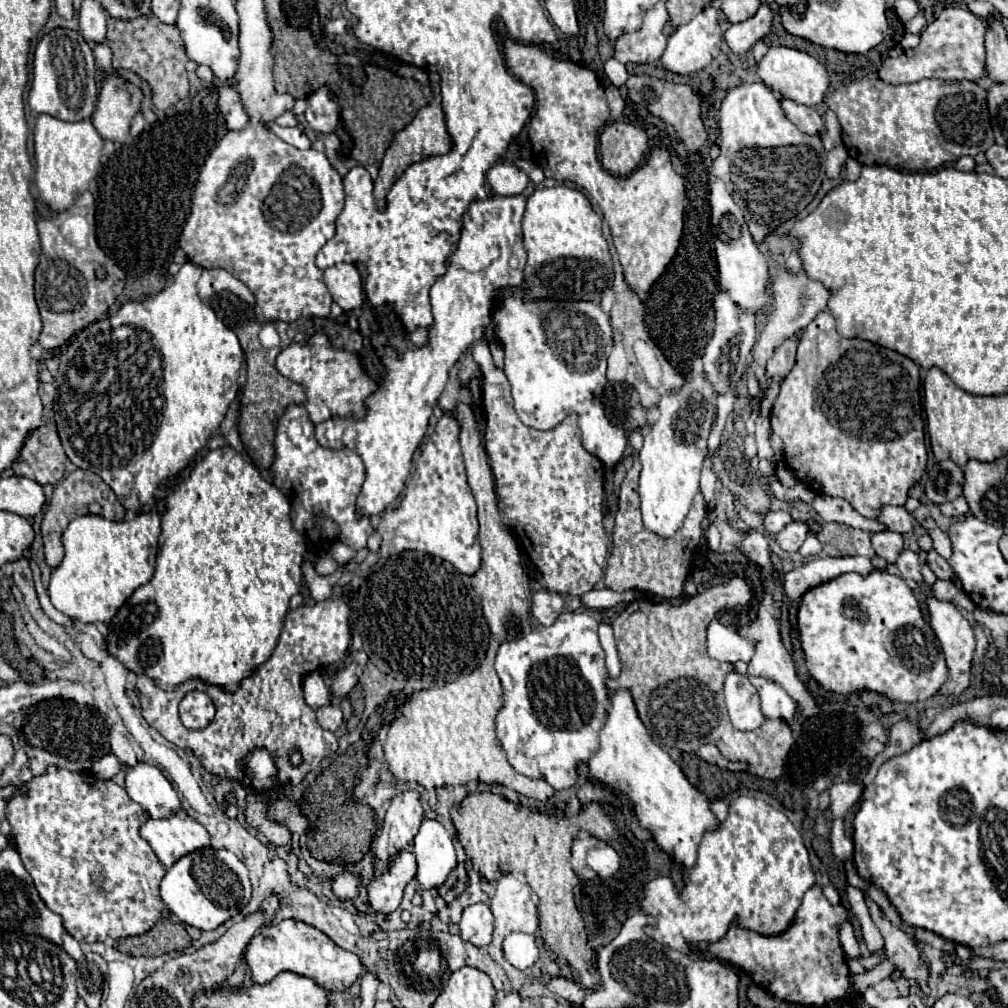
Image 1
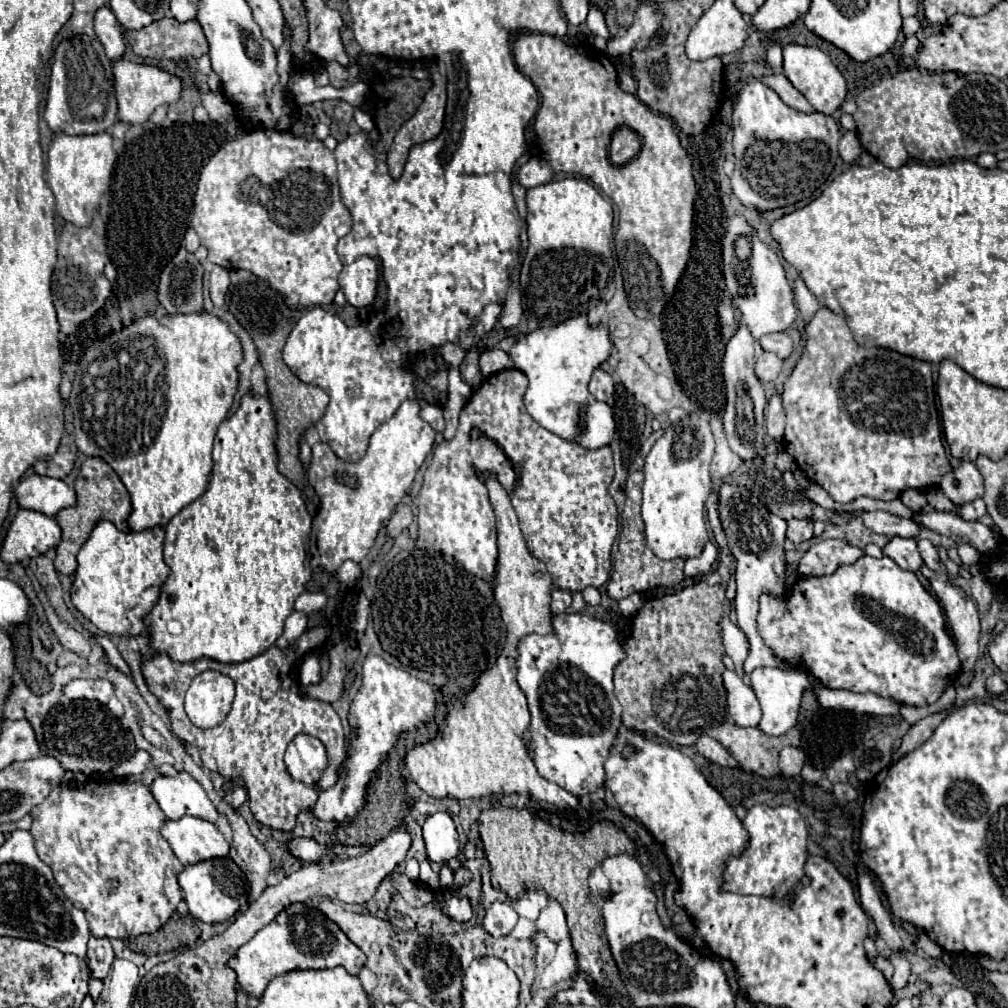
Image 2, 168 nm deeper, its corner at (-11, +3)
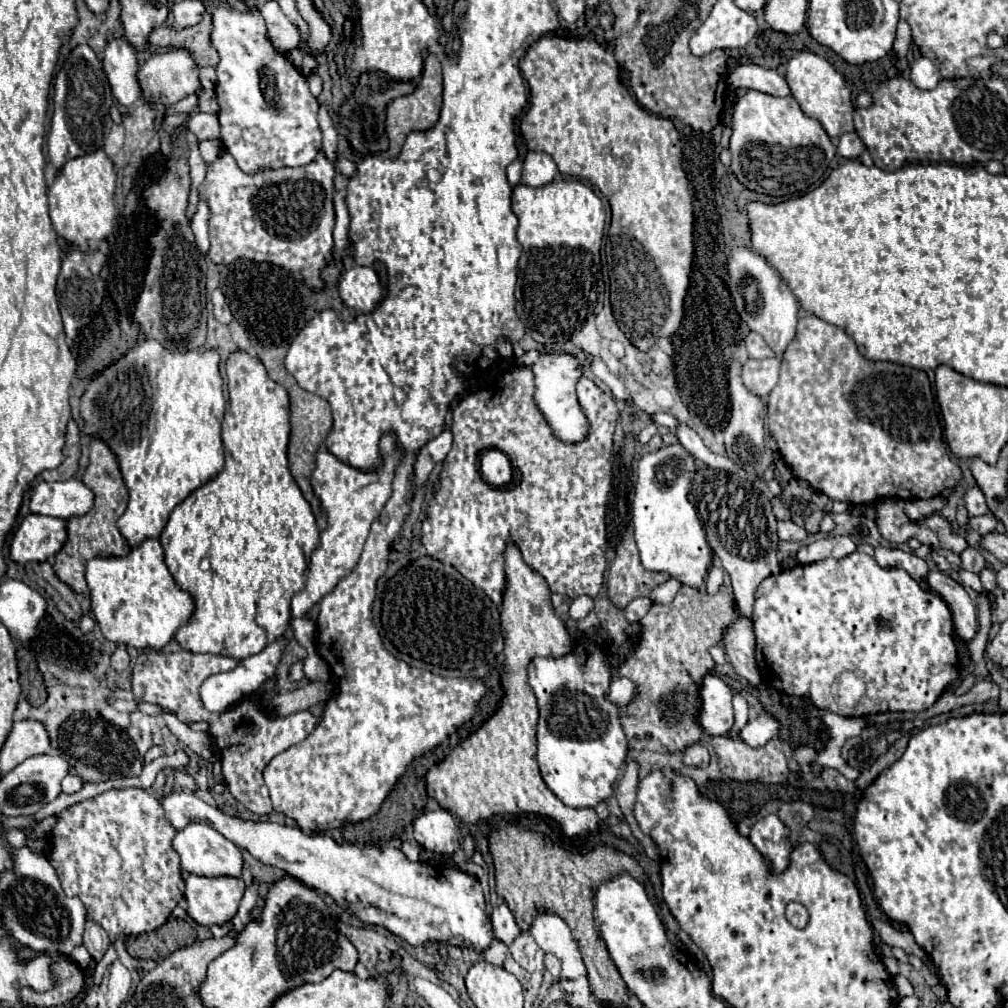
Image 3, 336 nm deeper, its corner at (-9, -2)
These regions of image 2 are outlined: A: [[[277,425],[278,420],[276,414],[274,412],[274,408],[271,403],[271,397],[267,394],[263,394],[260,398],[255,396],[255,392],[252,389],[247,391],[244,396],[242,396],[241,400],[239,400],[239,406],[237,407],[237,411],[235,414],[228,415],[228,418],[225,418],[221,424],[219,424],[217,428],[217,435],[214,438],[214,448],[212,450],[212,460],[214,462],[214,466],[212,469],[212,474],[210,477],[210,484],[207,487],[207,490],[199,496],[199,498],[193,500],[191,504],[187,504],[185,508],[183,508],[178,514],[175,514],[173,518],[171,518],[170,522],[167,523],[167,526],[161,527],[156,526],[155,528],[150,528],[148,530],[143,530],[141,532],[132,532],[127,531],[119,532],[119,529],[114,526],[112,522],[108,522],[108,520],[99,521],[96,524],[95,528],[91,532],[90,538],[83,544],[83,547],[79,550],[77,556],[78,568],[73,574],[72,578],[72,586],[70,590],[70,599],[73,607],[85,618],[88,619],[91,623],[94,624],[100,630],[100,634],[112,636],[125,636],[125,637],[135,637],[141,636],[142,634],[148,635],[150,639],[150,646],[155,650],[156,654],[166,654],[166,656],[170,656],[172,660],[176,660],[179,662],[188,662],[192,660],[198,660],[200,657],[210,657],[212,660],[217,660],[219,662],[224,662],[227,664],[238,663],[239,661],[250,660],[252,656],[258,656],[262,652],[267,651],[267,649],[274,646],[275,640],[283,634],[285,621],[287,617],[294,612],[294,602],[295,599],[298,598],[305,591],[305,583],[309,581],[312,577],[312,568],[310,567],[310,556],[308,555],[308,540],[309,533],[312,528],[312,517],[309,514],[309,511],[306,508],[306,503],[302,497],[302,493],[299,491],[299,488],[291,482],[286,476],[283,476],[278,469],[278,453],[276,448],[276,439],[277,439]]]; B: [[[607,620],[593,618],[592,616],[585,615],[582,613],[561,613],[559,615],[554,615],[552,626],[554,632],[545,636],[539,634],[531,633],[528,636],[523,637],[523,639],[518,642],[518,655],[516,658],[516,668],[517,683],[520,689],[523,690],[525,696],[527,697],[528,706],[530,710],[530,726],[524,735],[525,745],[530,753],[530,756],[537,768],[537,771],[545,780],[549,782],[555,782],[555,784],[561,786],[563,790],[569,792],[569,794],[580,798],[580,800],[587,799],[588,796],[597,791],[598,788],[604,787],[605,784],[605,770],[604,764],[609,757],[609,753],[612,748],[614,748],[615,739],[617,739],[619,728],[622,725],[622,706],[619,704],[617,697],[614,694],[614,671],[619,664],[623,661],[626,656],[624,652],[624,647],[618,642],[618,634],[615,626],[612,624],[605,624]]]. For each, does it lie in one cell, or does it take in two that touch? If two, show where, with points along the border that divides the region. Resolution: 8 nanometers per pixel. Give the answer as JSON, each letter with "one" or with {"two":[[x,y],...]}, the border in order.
{"A":{"two":[[164,527],[163,560],[169,572],[160,586],[157,601],[144,617],[146,634]]},"B":"one"}

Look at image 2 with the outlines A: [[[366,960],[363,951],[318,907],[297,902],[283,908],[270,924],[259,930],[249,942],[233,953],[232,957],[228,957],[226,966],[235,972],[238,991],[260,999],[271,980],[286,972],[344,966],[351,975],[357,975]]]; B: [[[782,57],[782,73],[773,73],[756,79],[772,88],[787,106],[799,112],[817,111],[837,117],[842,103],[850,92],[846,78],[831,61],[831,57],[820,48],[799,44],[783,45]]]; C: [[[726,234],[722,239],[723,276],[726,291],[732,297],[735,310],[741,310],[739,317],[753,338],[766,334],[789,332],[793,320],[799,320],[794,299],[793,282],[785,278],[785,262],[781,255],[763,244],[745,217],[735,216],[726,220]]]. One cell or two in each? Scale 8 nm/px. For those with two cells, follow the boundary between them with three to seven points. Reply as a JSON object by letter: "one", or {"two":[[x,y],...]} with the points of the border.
{"A":"one","B":{"two":[[782,72],[798,91],[814,110]]},"C":"one"}

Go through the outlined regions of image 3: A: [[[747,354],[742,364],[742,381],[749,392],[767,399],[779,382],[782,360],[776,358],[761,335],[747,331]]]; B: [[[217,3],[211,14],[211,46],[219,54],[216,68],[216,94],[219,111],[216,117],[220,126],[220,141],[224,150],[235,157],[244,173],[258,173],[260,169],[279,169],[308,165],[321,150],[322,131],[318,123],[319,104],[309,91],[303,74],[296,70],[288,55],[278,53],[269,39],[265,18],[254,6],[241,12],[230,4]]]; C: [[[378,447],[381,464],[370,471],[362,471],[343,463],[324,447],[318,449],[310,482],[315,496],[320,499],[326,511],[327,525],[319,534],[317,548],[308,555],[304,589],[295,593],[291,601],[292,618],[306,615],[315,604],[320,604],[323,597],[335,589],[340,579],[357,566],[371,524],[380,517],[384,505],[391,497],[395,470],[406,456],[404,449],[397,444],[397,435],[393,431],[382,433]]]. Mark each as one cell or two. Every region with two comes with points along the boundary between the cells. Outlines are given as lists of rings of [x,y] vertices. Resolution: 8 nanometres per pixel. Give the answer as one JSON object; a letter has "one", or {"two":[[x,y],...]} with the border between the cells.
{"A":{"two":[[775,356],[766,358],[746,357]]},"B":"one","C":"one"}

